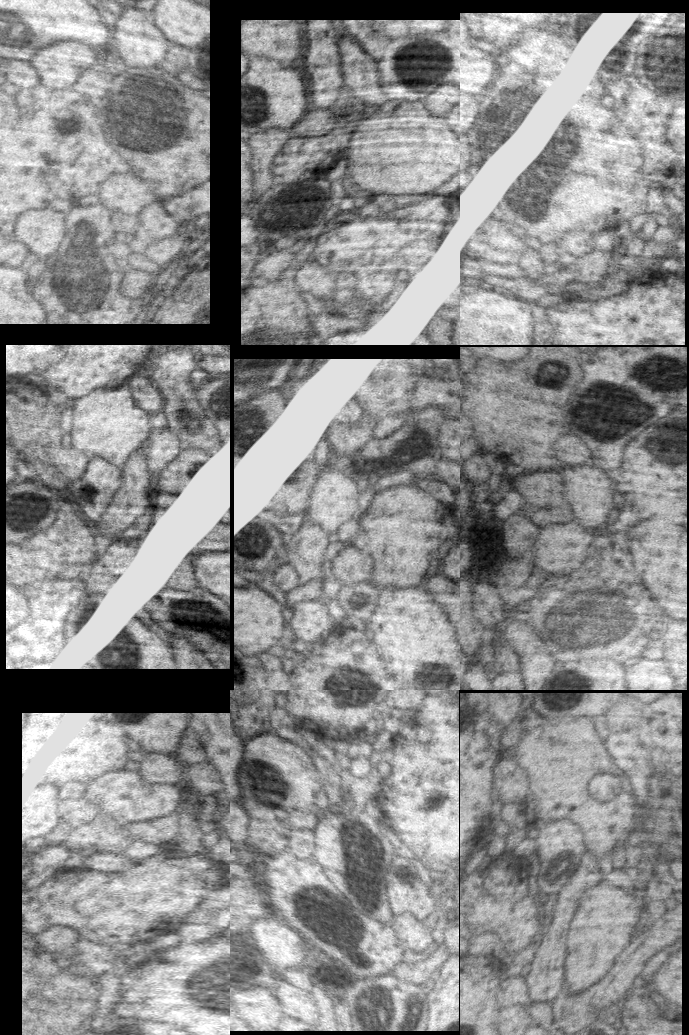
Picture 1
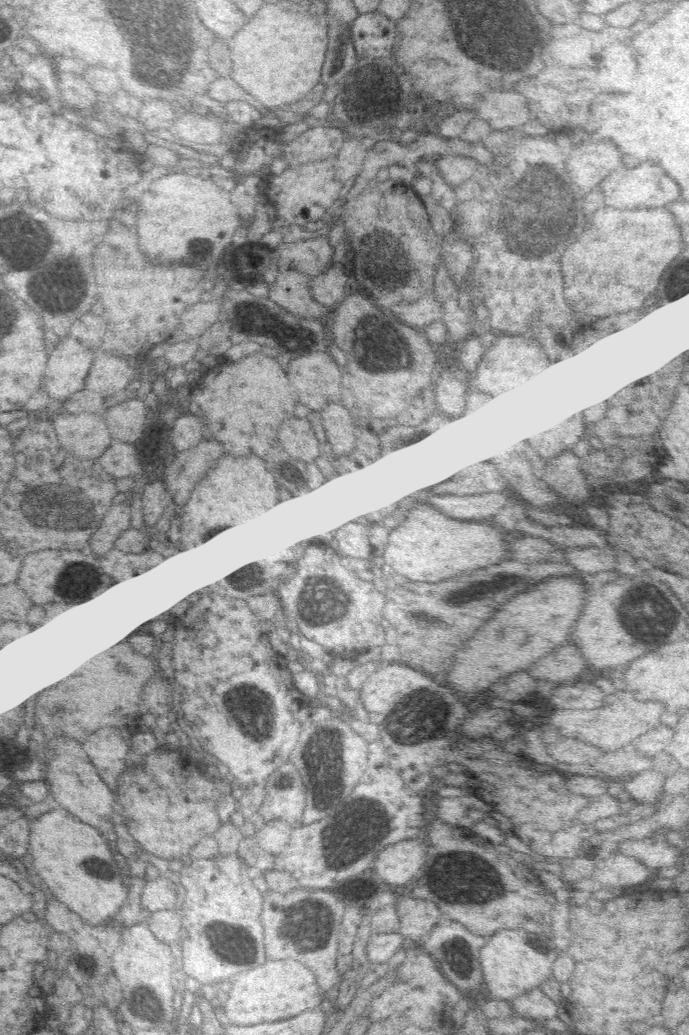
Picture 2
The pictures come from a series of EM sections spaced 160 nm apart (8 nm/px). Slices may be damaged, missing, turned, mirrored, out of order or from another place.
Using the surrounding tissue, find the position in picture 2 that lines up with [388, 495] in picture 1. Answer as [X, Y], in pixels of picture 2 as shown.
[254, 372]

